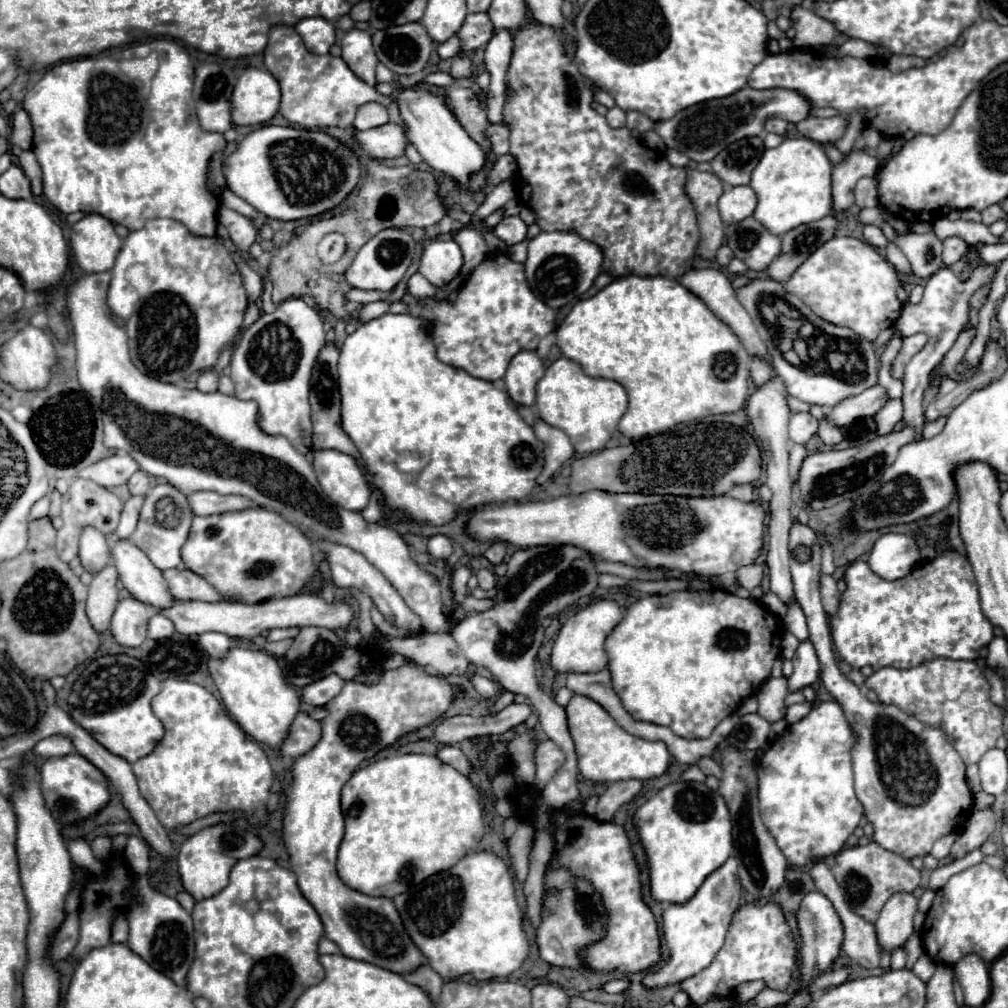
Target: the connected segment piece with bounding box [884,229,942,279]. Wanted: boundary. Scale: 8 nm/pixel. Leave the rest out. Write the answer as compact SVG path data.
M884 229L884 235L902 249L910 261L912 275L926 279L942 269L942 241L934 233L896 235L894 229Z

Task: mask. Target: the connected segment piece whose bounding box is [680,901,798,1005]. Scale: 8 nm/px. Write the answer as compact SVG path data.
M768 901L764 905L744 903L734 913L726 943L714 957L712 965L698 975L682 981L680 987L690 995L694 1005L704 1005L714 997L728 997L738 985L748 981L764 981L768 989L786 991L796 969L796 941L780 905L774 901Z

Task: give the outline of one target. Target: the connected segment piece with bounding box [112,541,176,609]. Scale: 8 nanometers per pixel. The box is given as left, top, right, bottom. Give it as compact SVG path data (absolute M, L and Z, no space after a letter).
M118 541L112 549L112 561L116 563L118 577L124 587L142 603L156 609L168 609L176 599L168 591L168 583L158 567L130 541Z

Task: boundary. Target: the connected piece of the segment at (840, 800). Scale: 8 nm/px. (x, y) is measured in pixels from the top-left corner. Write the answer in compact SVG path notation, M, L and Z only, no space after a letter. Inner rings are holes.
M824 701L810 709L810 713L788 729L772 743L764 753L758 767L758 797L760 797L760 815L764 825L772 831L778 847L784 851L790 865L808 865L826 855L838 853L846 839L858 827L862 819L860 801L854 795L852 779L852 731L844 719L844 711L836 701Z

